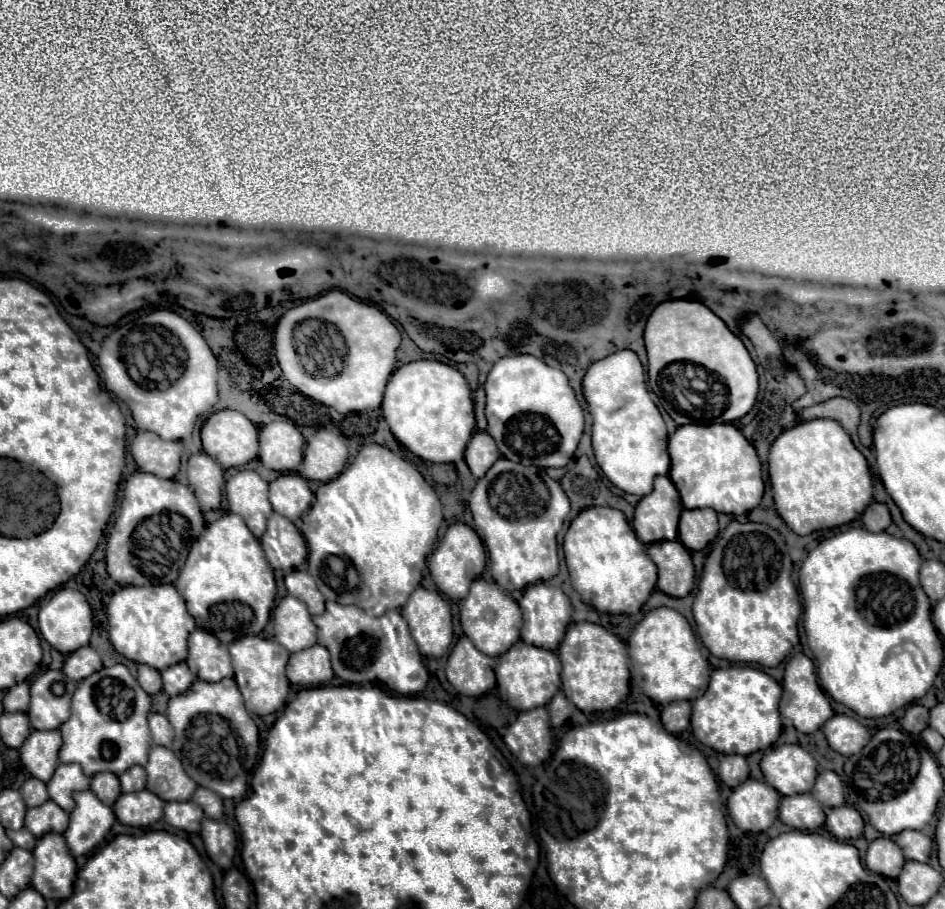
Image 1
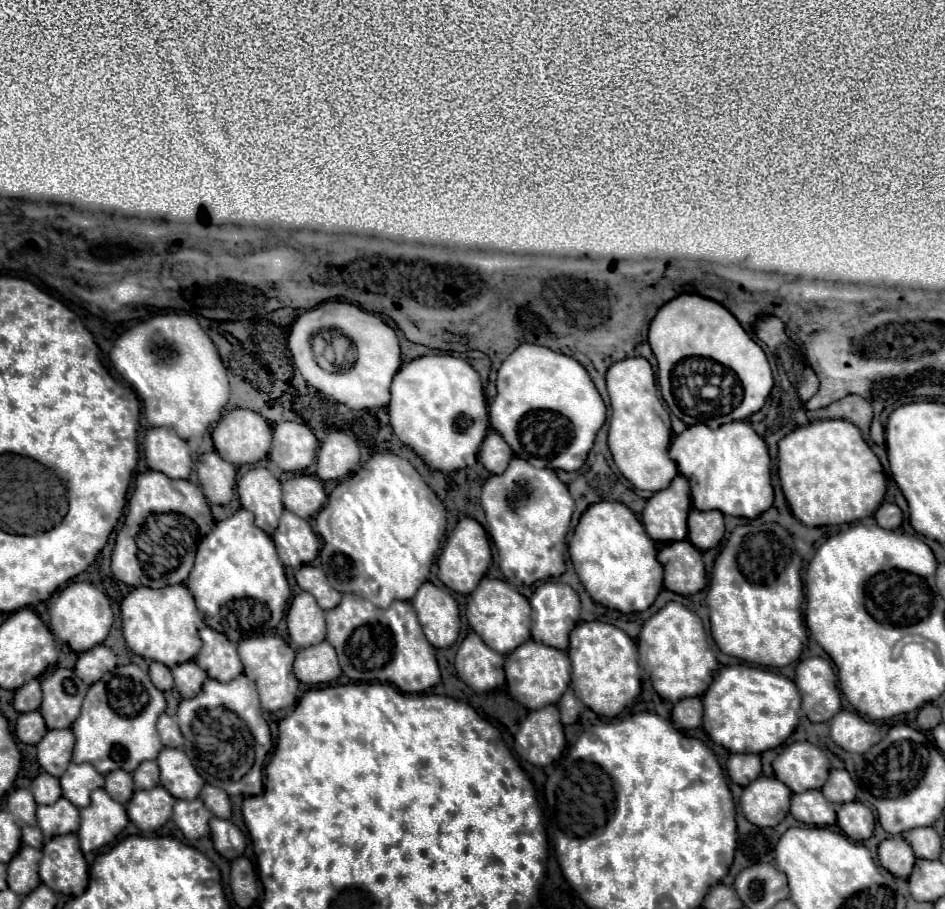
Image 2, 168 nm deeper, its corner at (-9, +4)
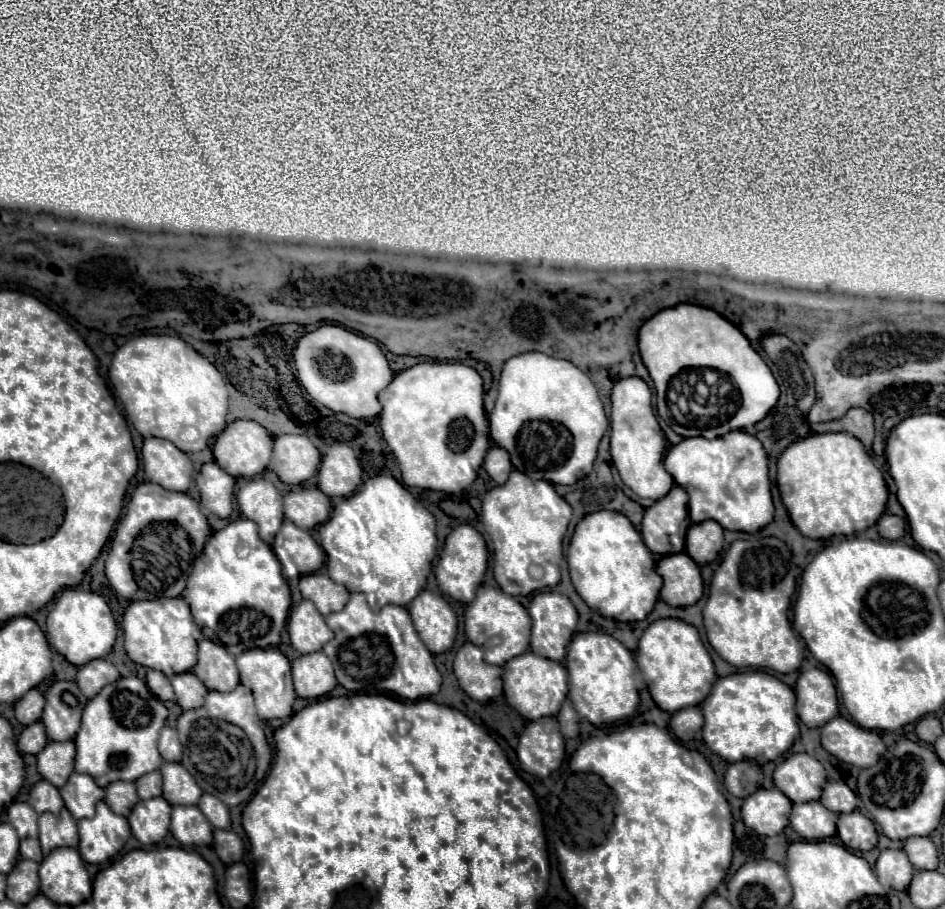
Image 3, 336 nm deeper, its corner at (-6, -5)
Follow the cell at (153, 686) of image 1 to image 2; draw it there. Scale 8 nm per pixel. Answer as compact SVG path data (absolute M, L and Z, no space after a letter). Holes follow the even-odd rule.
M156 661L150 663L150 679L152 679L152 683L154 683L160 691L168 691L168 689L174 687L172 673L170 673L170 669L168 669L166 665L162 665L162 663L156 663Z

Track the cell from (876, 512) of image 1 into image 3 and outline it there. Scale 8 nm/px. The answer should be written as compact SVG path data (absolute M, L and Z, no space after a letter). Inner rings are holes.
M883 514L877 522L877 530L885 540L899 540L905 534L905 520L893 514Z

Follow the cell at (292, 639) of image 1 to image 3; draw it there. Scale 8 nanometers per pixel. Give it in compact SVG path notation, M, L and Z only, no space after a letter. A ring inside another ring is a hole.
M303 600L297 608L293 608L287 632L293 648L301 654L321 650L323 644L333 638L333 630L325 624L325 618L317 612L313 602L309 600Z

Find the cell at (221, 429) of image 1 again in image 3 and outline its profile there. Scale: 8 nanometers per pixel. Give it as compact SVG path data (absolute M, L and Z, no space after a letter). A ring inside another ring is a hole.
M235 420L231 422L215 440L213 444L213 456L215 456L215 462L231 476L239 478L239 476L245 476L245 478L251 478L251 476L257 476L261 474L269 460L271 460L271 452L273 452L273 436L257 422L253 420Z

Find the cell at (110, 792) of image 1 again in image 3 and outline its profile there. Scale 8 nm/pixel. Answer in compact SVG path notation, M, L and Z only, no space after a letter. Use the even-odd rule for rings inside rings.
M113 782L105 788L105 804L121 816L129 816L131 808L137 804L139 796L135 792L135 784L133 782Z

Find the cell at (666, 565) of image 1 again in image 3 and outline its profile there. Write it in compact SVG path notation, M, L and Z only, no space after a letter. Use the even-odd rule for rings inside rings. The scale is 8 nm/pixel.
M685 552L663 556L657 562L657 574L663 578L661 600L669 606L691 606L703 596L699 566Z

